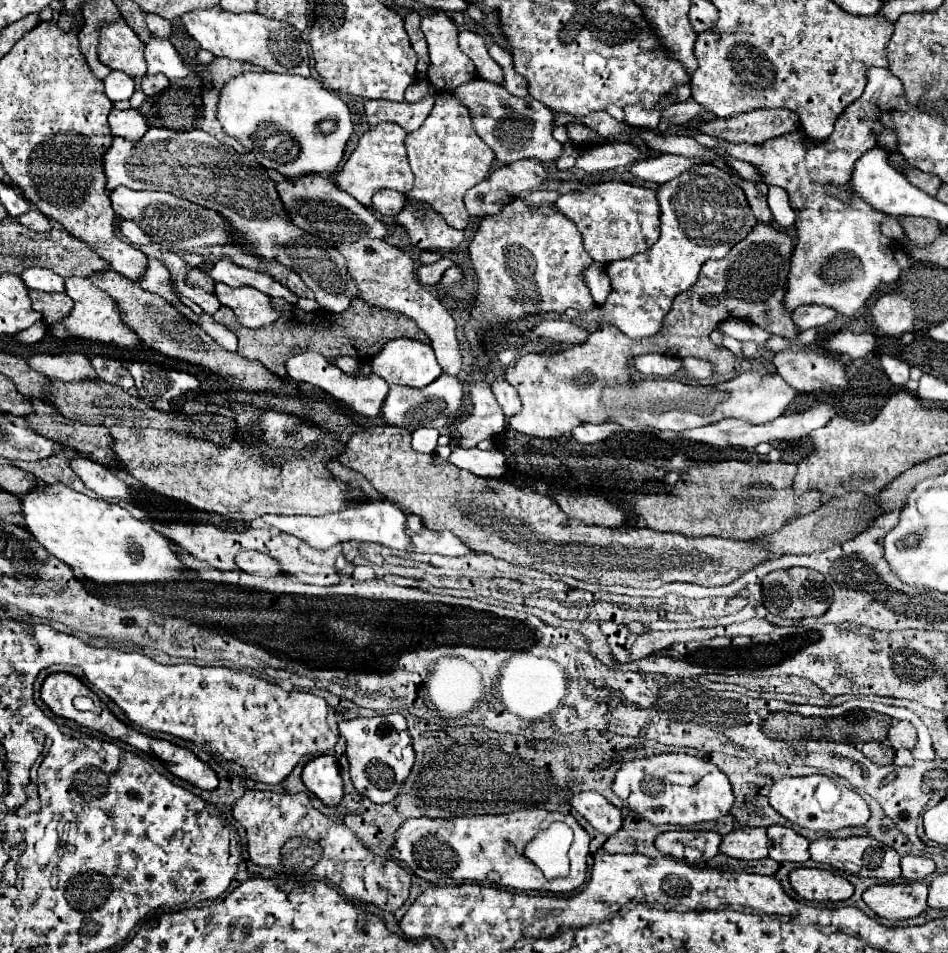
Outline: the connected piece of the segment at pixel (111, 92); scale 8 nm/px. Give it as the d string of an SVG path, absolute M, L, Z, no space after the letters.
M113 70L105 80L105 94L111 102L115 100L129 100L131 94L135 92L135 82L131 76L127 76L125 72L117 72Z

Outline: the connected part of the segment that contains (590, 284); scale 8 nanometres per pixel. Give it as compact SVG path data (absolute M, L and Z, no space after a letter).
M593 262L589 268L585 268L581 272L581 276L583 276L583 282L589 288L595 304L601 306L611 292L611 284L609 284L609 276L605 272L605 266L599 264L599 262Z

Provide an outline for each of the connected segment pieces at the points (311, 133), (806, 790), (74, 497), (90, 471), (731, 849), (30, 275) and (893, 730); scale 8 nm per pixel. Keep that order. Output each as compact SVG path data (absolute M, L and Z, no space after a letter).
M241 74L231 78L223 88L217 104L217 120L223 130L241 142L249 152L255 154L257 162L265 168L273 168L283 176L303 174L331 174L343 158L345 144L353 132L351 112L347 104L331 90L323 88L321 82L291 74Z
M829 776L781 778L769 790L769 804L789 822L815 832L819 830L831 832L845 826L863 826L869 820L869 808L865 800L855 790L835 782Z
M63 484L39 486L25 494L21 498L21 504L27 530L33 532L33 536L47 548L49 554L69 564L79 576L85 576L99 584L167 584L195 574L195 570L183 566L167 536L149 528L145 522L137 520L129 510L121 508L119 504L79 494Z
M71 458L69 468L83 480L83 484L101 498L129 498L129 488L115 478L113 470L89 458Z
M741 828L723 836L719 850L739 860L759 860L769 852L769 838L765 828Z
M27 268L21 278L31 290L41 292L65 292L65 278L57 276L47 268Z
M893 720L891 728L889 728L889 744L891 744L891 748L893 750L899 750L899 748L913 750L915 742L917 742L917 730L913 728L913 724Z

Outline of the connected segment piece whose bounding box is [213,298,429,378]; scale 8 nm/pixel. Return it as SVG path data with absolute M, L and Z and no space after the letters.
M273 298L273 308L279 310L281 316L273 324L261 326L261 328L239 326L235 312L227 306L221 306L213 314L213 318L237 334L239 356L249 360L259 360L265 368L279 374L281 378L287 378L285 362L299 352L319 352L329 362L335 362L341 356L351 356L351 358L357 358L361 364L367 364L389 340L395 340L395 338L413 338L413 340L429 344L429 338L407 316L401 316L397 312L373 312L373 308L365 308L365 304L361 304L359 298L353 298L351 306L345 312L323 316L319 318L317 324L315 324L317 310L303 312L297 304L291 304L283 298Z

